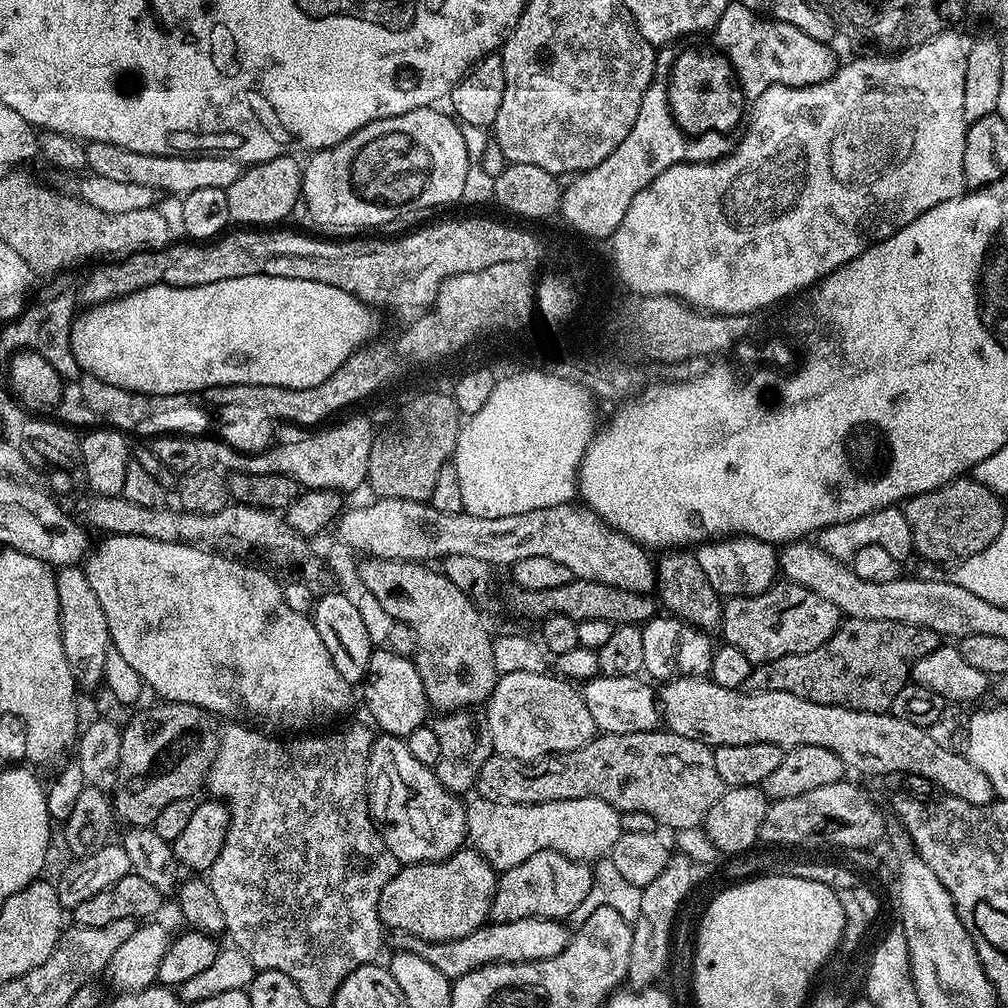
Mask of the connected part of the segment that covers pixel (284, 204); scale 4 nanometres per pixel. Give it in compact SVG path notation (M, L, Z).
M295 155L279 156L273 160L267 160L261 164L254 164L245 167L241 171L240 177L226 189L228 201L230 202L230 214L235 223L240 226L276 226L279 220L284 220L292 211L295 210L296 204L302 200L302 164Z

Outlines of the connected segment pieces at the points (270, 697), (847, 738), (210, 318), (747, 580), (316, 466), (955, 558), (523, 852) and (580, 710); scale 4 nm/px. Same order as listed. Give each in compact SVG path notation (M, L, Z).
M108 534L103 537L104 540L100 545L93 547L89 551L86 559L83 561L82 567L84 573L90 578L90 586L94 589L94 595L98 597L98 602L102 606L102 614L106 614L106 626L108 627L108 638L111 647L118 650L118 654L122 654L122 658L126 658L126 662L130 662L130 666L134 666L134 670L138 670L138 674L144 679L145 685L149 689L152 688L160 695L159 699L164 702L171 702L173 704L193 704L199 708L204 708L208 712L215 714L217 717L220 716L232 716L228 718L244 718L240 716L249 716L252 720L257 720L257 725L263 726L268 730L276 730L281 724L285 728L285 733L288 734L300 734L308 728L312 723L316 724L328 724L331 720L339 718L343 712L348 712L352 708L352 692L354 692L353 685L346 682L346 678L342 678L342 674L338 674L338 666L334 666L334 662L330 658L330 654L326 650L326 642L322 642L322 638L318 638L318 630L312 624L311 619L308 616L298 614L298 610L290 610L290 606L286 606L286 598L284 597L284 590L281 581L276 581L274 577L268 572L263 572L260 568L247 568L244 564L239 564L236 560L231 560L228 556L219 556L219 551L209 550L204 546L197 546L194 544L175 544L174 542L158 542L154 538L142 538L141 536L117 536L115 534Z
M678 676L667 681L659 689L658 699L667 731L682 734L682 738L694 738L713 749L746 746L750 742L770 742L785 750L798 746L826 746L826 750L834 750L834 754L842 758L845 769L851 771L853 768L856 772L880 778L887 778L892 772L913 772L922 774L922 778L930 778L930 782L934 782L937 789L949 797L965 799L974 804L991 804L997 799L990 778L986 778L986 774L982 774L978 766L970 763L967 755L938 746L938 742L930 738L928 729L914 726L888 712L859 712L842 706L822 706L798 694L785 692L749 692L727 688L718 686L712 679L703 676Z
M261 274L250 277L226 278L225 281L210 282L193 288L180 287L175 282L151 284L129 296L119 296L116 300L107 300L105 304L92 304L84 313L72 321L70 346L72 359L78 362L81 373L93 376L96 380L106 382L115 388L127 392L141 392L148 396L178 396L188 393L203 394L208 388L230 386L231 384L249 384L250 386L274 386L286 388L316 387L334 370L338 370L355 354L356 350L368 344L377 335L376 316L369 305L359 300L354 294L326 282L314 282L302 278L286 278L275 274Z
M737 535L735 538L705 542L695 549L695 553L698 566L702 566L710 586L714 586L714 590L721 598L762 594L777 583L781 575L777 549L766 541L756 540L752 536Z
M356 416L345 424L336 424L333 428L321 427L313 434L308 434L298 441L289 439L289 444L277 443L264 452L248 455L230 447L225 442L217 442L212 452L219 467L234 472L249 472L250 474L282 474L286 478L294 478L301 489L333 488L344 494L349 494L356 487L363 485L368 479L368 463L374 435L374 427L368 420Z
M971 478L941 483L932 492L913 496L903 505L906 522L910 522L915 555L928 560L959 562L965 556L986 550L1006 522L1004 504L999 495Z
M593 796L573 800L555 800L541 804L509 804L503 800L476 801L466 808L467 839L497 870L526 862L530 854L549 848L572 860L595 862L611 853L622 831L621 813L614 806Z
M548 672L497 675L487 708L488 733L497 756L540 760L543 756L584 748L598 735L594 714L586 706L583 691L575 683Z

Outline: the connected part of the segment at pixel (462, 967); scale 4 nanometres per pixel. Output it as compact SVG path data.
M531 916L518 918L518 922L489 922L466 934L466 938L457 940L427 940L414 934L398 932L391 937L391 947L398 952L418 954L418 958L430 962L430 966L434 966L442 974L446 974L448 980L453 981L462 978L462 974L470 974L472 970L478 970L487 964L521 964L554 958L554 954L562 954L562 950L566 950L569 939L570 928L564 920Z

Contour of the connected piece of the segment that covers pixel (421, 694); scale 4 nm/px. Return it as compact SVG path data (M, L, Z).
M391 650L383 651L373 651L366 683L363 685L364 696L368 699L368 712L372 715L371 723L377 729L380 727L381 733L407 738L414 730L425 727L427 720L424 719L430 713L426 690L415 663L409 657L400 656Z

